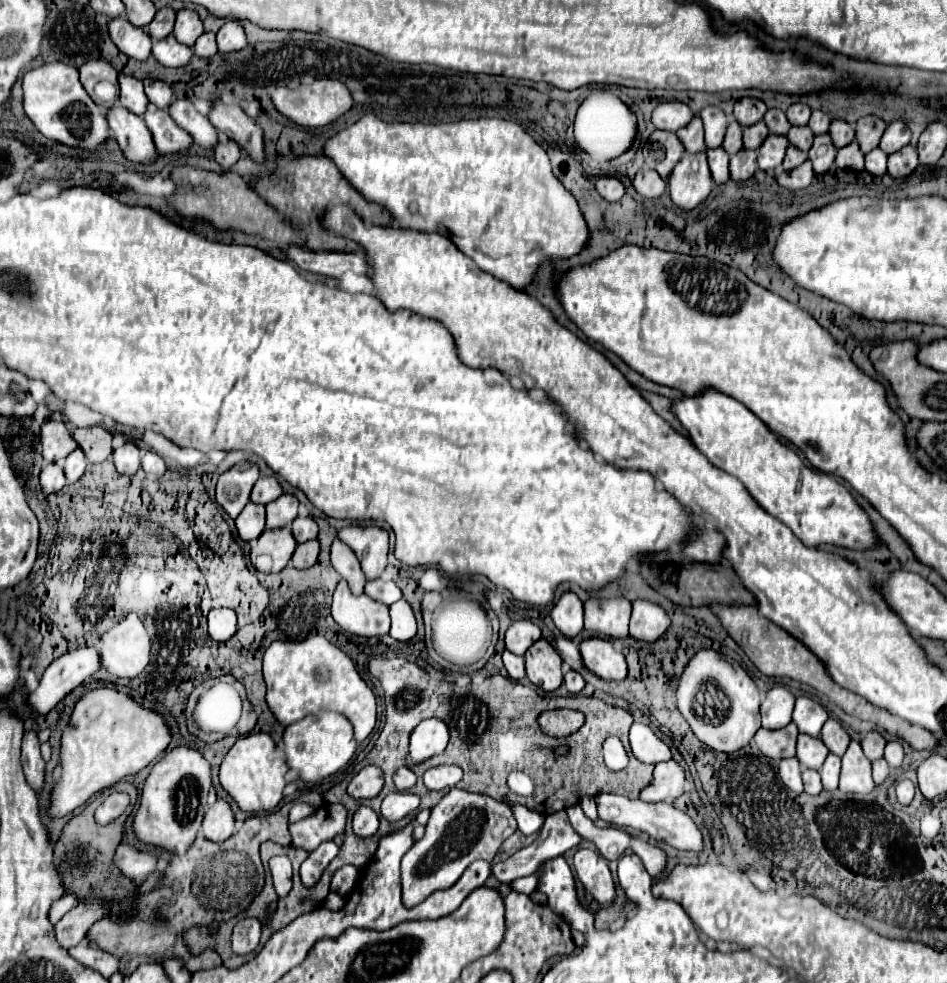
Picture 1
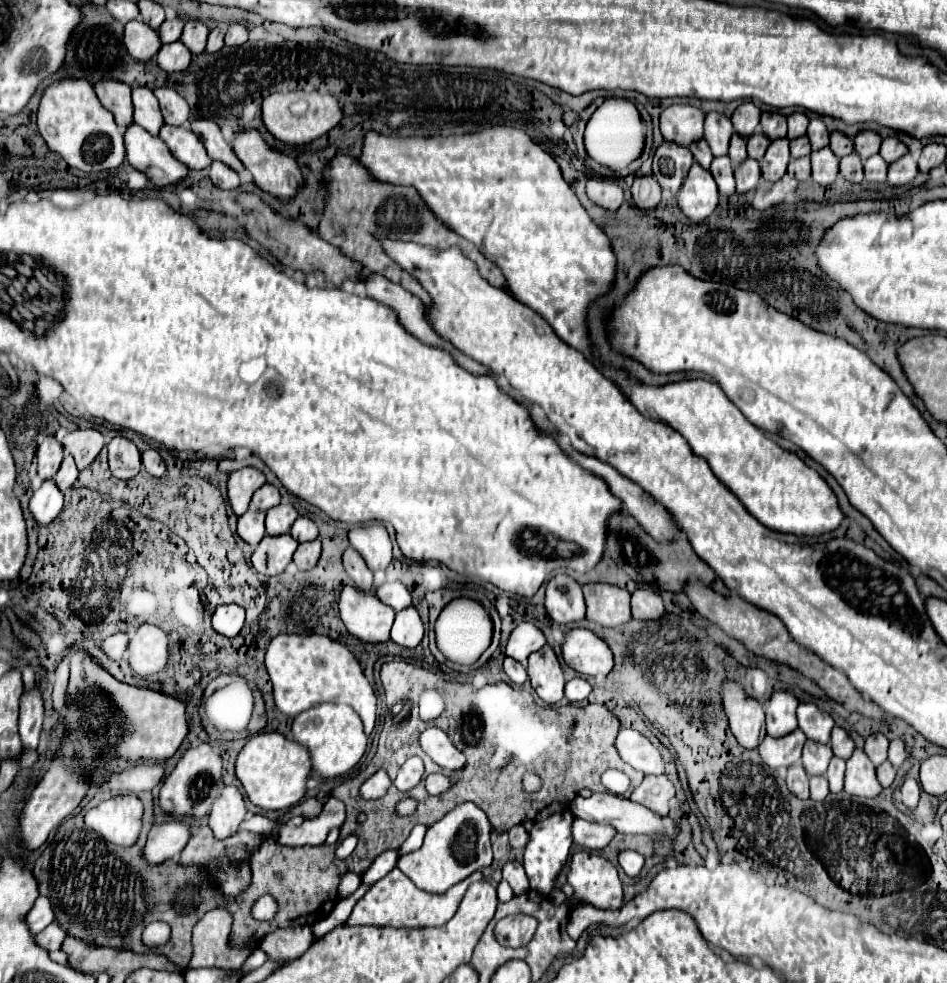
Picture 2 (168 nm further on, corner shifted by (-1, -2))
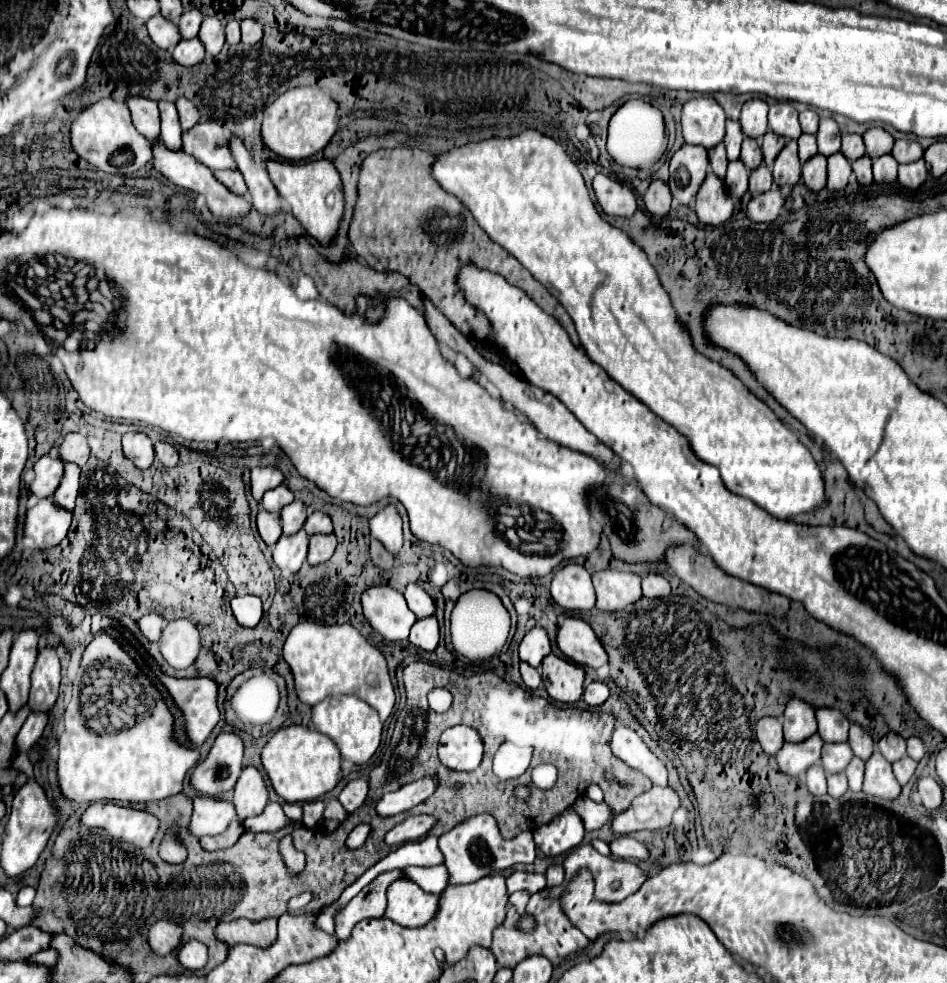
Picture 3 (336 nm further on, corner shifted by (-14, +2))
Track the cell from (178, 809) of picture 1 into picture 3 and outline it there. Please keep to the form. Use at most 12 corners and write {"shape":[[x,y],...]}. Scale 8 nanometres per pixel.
{"shape":[[220,733],[190,775],[200,795],[234,789],[244,743]]}

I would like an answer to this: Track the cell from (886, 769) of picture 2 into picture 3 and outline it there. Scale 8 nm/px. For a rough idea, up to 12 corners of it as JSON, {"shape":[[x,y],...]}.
{"shape":[[902,757],[892,763],[894,777],[906,785],[914,775],[916,761]]}

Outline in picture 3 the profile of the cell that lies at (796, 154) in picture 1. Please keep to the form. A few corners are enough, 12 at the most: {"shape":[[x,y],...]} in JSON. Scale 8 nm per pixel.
{"shape":[[814,155],[802,165],[808,189],[826,185],[826,157]]}

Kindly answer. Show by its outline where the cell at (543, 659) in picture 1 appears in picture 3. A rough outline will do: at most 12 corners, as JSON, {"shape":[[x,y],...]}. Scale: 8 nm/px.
{"shape":[[554,653],[542,661],[548,695],[582,697],[584,669]]}

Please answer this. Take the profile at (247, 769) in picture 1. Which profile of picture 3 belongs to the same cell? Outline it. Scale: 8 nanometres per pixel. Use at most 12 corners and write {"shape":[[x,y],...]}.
{"shape":[[278,729],[262,765],[286,803],[336,787],[340,753],[322,733]]}

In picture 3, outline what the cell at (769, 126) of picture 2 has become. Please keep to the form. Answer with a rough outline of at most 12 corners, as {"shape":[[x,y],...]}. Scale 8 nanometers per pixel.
{"shape":[[788,101],[770,107],[770,129],[786,139],[802,133],[798,111]]}

